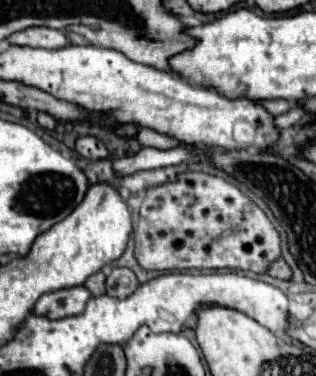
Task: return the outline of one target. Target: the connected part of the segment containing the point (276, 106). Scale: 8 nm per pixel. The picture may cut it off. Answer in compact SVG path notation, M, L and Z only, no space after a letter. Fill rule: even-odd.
M263 100L263 102L259 102L269 114L273 114L273 116L277 116L277 114L285 114L291 106L289 106L289 102L287 100Z

